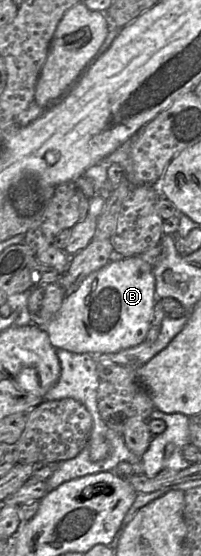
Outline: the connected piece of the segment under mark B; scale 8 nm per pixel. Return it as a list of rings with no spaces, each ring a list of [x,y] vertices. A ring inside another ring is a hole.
[[[140,256],[115,257],[107,265],[88,275],[78,289],[65,298],[54,318],[40,328],[47,332],[56,349],[73,353],[101,355],[134,347],[145,341],[151,327],[152,313],[157,301],[155,284],[153,266]]]

